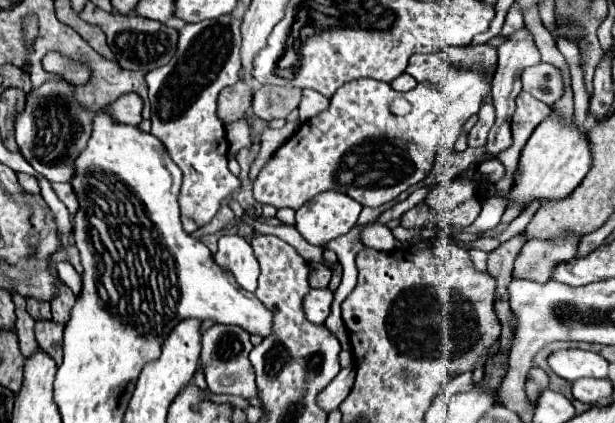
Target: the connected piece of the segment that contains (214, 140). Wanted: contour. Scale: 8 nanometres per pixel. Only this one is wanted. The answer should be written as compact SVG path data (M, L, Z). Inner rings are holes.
M222 16L218 20L204 20L204 36L200 38L202 24L186 24L180 30L178 50L172 56L172 60L166 66L160 66L156 70L150 70L146 74L148 82L148 96L152 104L152 134L158 136L164 146L168 148L172 160L180 166L184 172L184 184L180 192L180 210L182 216L190 218L194 224L204 226L208 224L214 214L218 212L224 198L232 196L236 190L240 190L240 180L228 170L228 138L224 124L216 116L216 98L224 86L230 86L238 82L238 70L240 70L240 20L234 16Z

